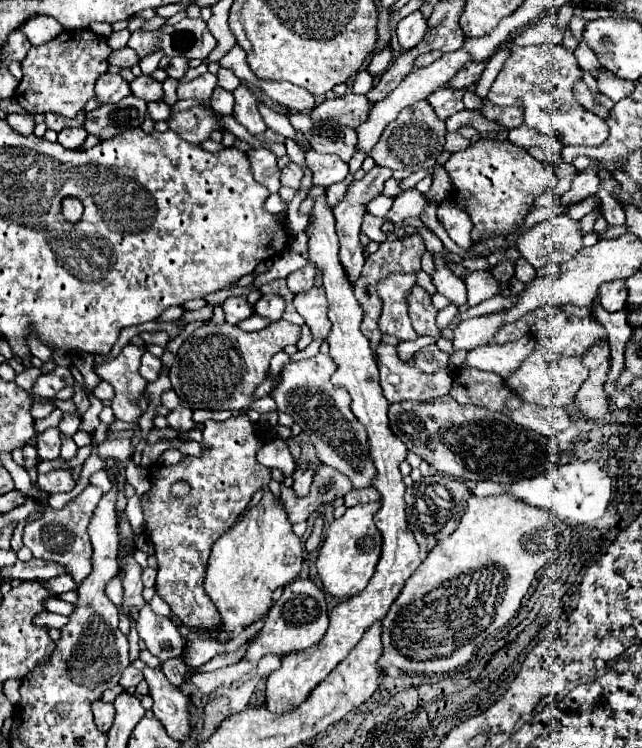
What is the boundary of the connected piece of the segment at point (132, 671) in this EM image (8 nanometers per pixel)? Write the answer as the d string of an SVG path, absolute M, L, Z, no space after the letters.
M132 664L124 670L124 674L122 674L122 678L120 678L120 686L122 688L130 688L130 686L138 686L140 682L144 680L144 676L142 676L142 672L140 670L136 670Z

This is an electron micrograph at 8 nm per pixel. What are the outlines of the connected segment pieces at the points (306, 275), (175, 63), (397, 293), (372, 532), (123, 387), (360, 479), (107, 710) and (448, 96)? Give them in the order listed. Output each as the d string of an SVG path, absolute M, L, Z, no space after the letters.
M308 262L302 270L292 272L292 274L286 278L290 292L292 292L292 294L298 294L298 292L310 290L310 288L314 286L314 276L316 276L316 270L314 270L314 266L310 266L310 262Z
M162 58L160 60L160 66L170 78L182 78L188 70L188 60L186 58Z
M390 274L386 280L378 284L378 294L382 296L384 308L382 316L378 320L382 334L392 334L400 340L416 340L418 334L412 328L408 306L406 306L406 294L416 284L414 274Z
M378 502L346 508L344 516L334 520L326 530L322 544L318 548L320 554L318 554L316 570L322 580L324 592L328 592L330 596L352 598L368 584L368 578L374 574L374 566L378 564L380 548L382 548L380 534L372 522L372 516L376 510L378 510Z
M126 344L126 348L114 360L96 368L96 374L112 384L116 394L110 406L114 410L114 416L124 422L136 422L138 416L142 414L142 410L134 406L134 400L146 388L146 382L138 372L142 354L144 354L142 346Z
M328 354L288 362L280 372L280 382L270 390L270 396L274 398L278 410L290 414L302 428L302 432L310 436L324 464L346 474L352 480L354 488L366 488L370 486L370 478L374 476L374 466L366 448L366 430L354 418L350 410L350 396L346 394L346 390L330 382L332 374L334 362Z
M96 700L92 704L92 712L94 712L94 722L98 726L100 732L108 732L112 722L114 722L114 706L106 704L102 700Z
M441 88L428 96L426 100L433 107L437 117L445 121L464 108L464 104L462 104L464 92L466 92L464 88Z

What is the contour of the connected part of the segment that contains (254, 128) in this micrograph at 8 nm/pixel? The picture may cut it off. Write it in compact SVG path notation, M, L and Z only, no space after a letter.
M240 84L234 90L234 120L240 122L250 134L258 136L266 130L266 124L258 112L258 100L254 98L254 94L250 92L250 88L246 84Z

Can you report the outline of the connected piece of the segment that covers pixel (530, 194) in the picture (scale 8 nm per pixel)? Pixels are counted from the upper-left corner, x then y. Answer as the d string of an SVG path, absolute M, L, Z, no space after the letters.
M480 138L474 146L456 152L448 158L446 170L454 184L452 200L470 214L474 224L472 242L476 242L484 230L492 234L510 232L528 214L532 200L556 186L556 174L552 168L528 154L526 148L506 142L494 142Z

